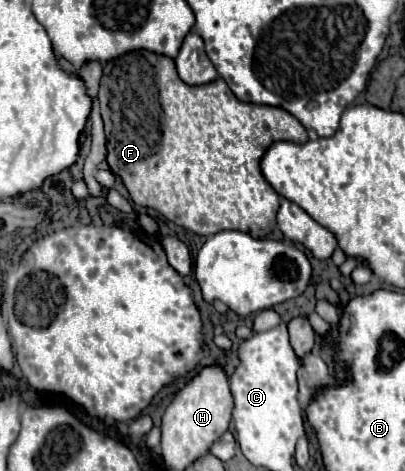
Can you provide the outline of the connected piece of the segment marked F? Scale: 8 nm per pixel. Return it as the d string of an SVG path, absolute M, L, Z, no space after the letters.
M135 50L135 52L129 52L129 54L123 54L111 62L107 62L103 66L103 76L101 76L101 88L99 88L99 102L101 102L101 116L103 116L103 124L105 124L105 136L107 136L107 164L109 168L121 176L125 188L129 190L131 194L131 200L137 204L137 206L145 206L145 208L153 208L157 210L159 214L163 214L167 220L195 232L195 234L201 234L201 236L207 236L207 234L215 234L215 232L221 232L221 230L239 230L239 232L247 232L251 236L267 236L275 224L277 224L277 210L279 210L279 204L281 204L281 198L279 194L267 184L267 180L263 178L261 174L261 158L265 154L265 150L279 138L279 140L285 140L285 142L295 142L295 144L305 144L309 140L309 136L305 138L305 128L303 124L291 116L287 110L283 108L275 108L275 106L259 106L259 104L247 104L247 102L239 102L235 98L235 94L229 90L227 82L223 78L217 78L213 80L211 84L205 84L205 86L187 86L179 80L177 72L175 72L175 64L171 58L167 56L159 56L159 54L153 54L153 52L147 52L147 50Z

